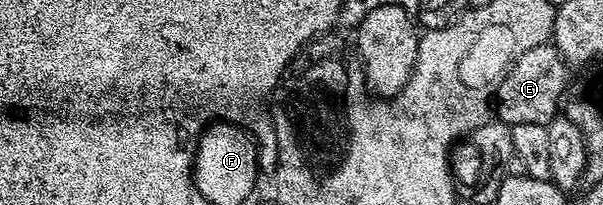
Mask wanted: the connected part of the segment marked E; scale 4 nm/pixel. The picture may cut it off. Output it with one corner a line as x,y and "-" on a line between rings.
547,42
540,46
532,46
532,50
524,50
524,54
520,54
520,58
516,58
516,62
510,64
510,69
498,83
497,119
511,126
524,122
549,125
550,121
559,115
568,92
566,71
568,65
553,43

